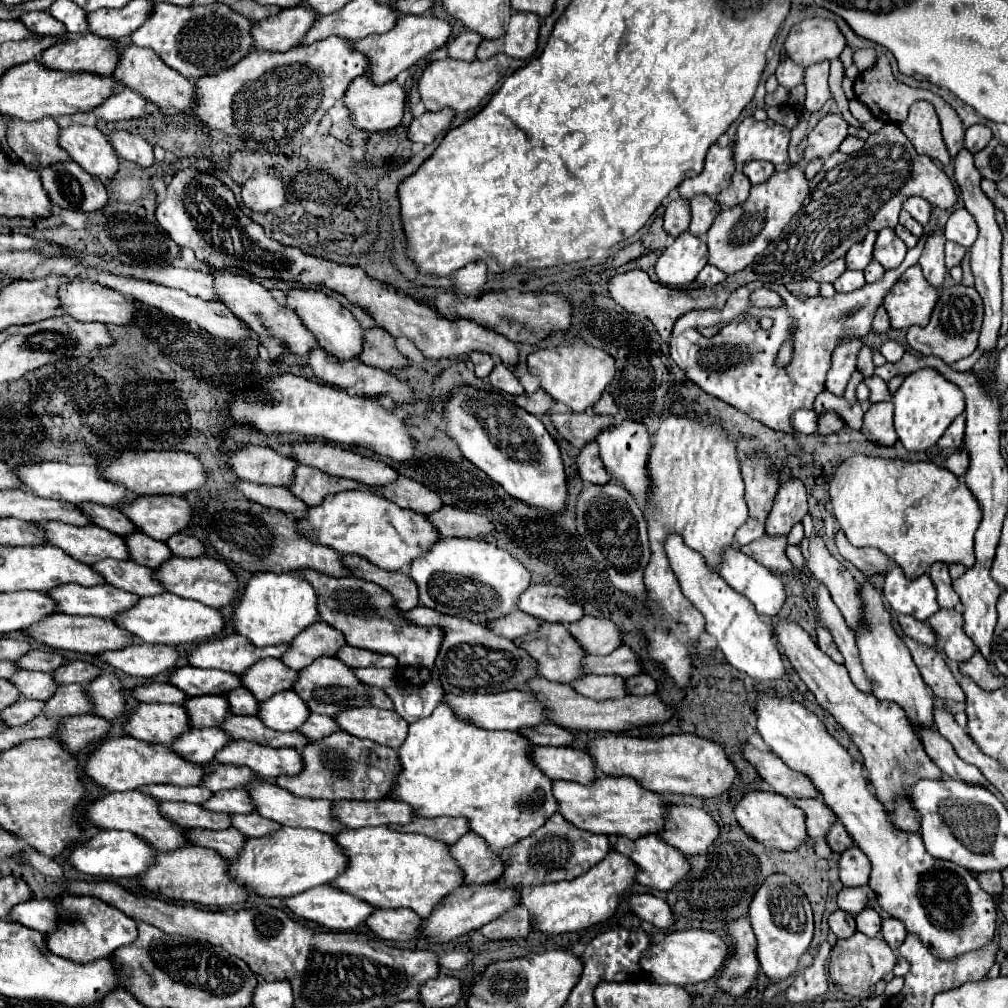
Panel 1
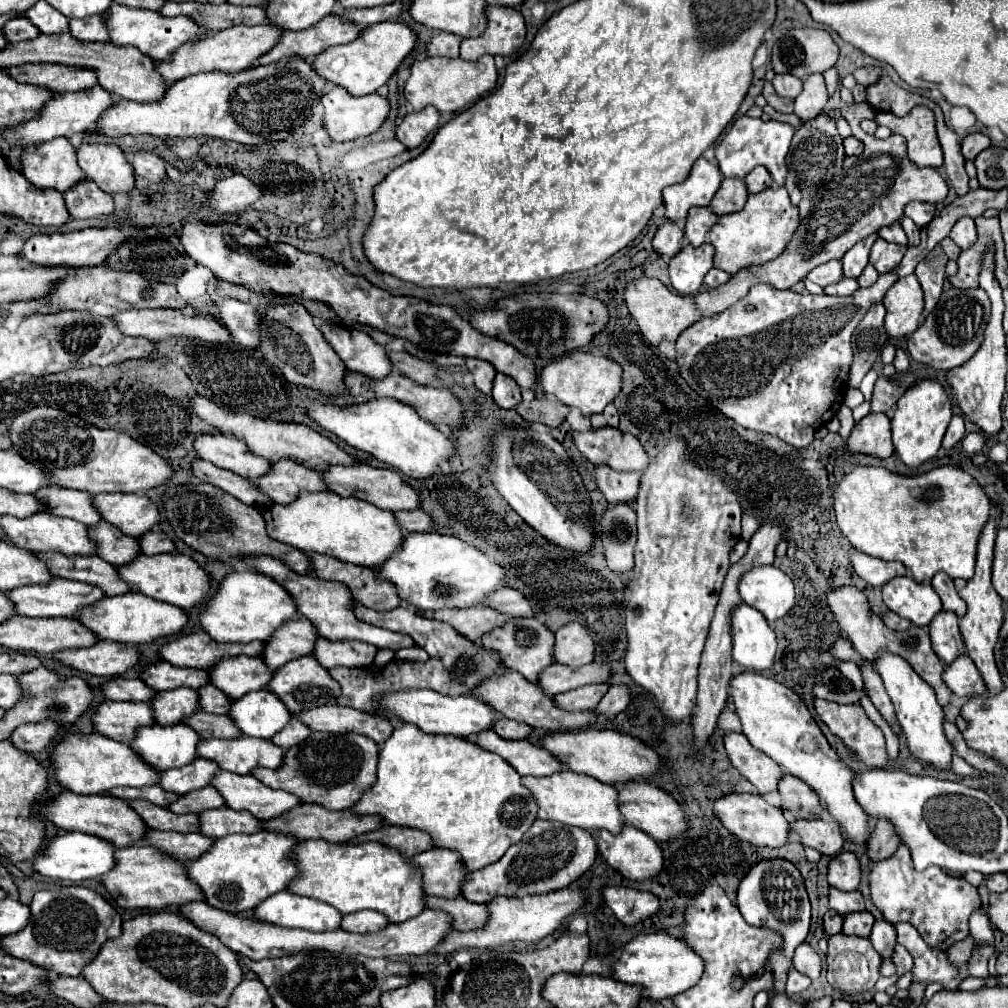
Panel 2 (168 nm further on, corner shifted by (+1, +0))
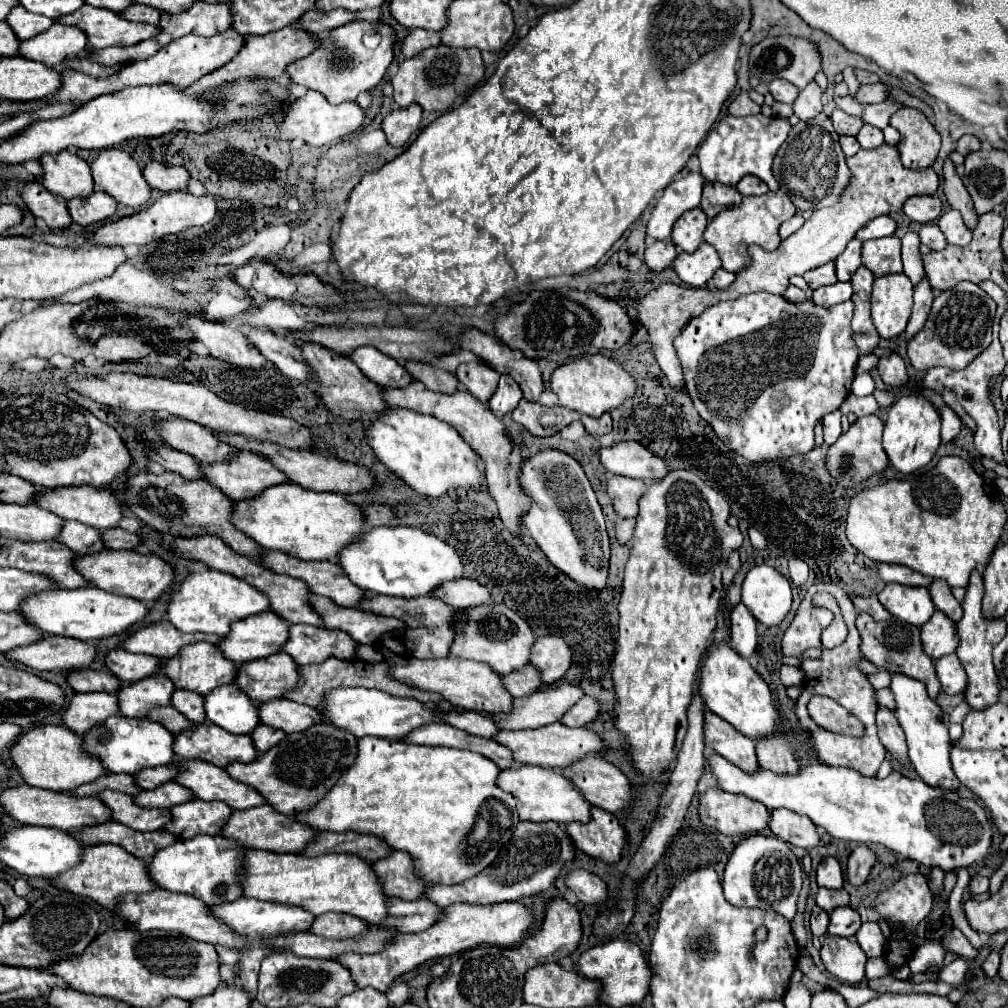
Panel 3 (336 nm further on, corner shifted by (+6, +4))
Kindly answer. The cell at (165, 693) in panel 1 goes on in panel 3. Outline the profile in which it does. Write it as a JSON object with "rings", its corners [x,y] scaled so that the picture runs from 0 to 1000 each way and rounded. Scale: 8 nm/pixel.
{"rings":[[[76,664],[66,670],[66,678],[72,682],[72,686],[104,686],[104,688],[116,688],[118,676],[106,666],[92,666],[92,664]]]}

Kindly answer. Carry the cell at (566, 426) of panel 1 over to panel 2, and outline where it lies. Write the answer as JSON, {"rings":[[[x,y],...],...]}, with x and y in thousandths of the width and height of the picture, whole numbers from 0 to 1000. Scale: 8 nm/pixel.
{"rings":[[[595,424],[579,430],[567,428],[567,434],[573,447],[585,459],[599,459],[613,467],[637,467],[645,459],[635,438],[613,424]]]}

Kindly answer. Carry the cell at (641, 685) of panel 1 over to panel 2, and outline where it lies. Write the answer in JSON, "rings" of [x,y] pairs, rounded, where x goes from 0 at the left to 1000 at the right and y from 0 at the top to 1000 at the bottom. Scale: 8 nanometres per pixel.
{"rings":[[[607,680],[603,684],[601,691],[597,691],[597,695],[591,701],[591,705],[595,709],[599,709],[599,713],[603,713],[603,711],[609,711],[615,705],[619,705],[625,695],[627,695],[627,686],[621,684],[621,680]]]}

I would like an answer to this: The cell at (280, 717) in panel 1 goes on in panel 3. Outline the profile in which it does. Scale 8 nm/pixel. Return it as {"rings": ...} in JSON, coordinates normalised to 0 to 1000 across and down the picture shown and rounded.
{"rings":[[[233,678],[219,680],[201,691],[203,709],[227,727],[249,727],[255,721],[255,699]]]}

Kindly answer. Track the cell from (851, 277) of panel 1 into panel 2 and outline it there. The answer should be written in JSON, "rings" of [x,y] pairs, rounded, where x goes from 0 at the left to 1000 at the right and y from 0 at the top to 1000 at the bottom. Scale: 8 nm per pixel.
{"rings":[[[835,277],[831,281],[825,281],[823,285],[817,287],[819,293],[845,293],[851,287],[851,279],[849,277]]]}

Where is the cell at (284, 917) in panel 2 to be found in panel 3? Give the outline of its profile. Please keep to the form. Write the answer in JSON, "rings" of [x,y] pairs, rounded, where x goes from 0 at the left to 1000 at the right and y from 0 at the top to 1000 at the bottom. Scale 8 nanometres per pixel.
{"rings":[[[237,890],[229,896],[211,898],[211,900],[207,900],[207,906],[215,914],[219,914],[221,918],[225,918],[227,922],[231,922],[233,926],[237,926],[245,932],[245,938],[241,941],[231,943],[231,939],[213,938],[213,943],[217,947],[219,975],[225,979],[231,979],[231,981],[245,983],[249,993],[253,993],[253,987],[255,987],[255,967],[257,967],[259,953],[271,945],[279,945],[279,941],[267,938],[267,934],[277,930],[277,928],[305,924],[307,918],[311,916],[311,908],[303,906],[303,902],[293,902],[291,898],[271,898],[267,894],[251,894],[245,890]]]}

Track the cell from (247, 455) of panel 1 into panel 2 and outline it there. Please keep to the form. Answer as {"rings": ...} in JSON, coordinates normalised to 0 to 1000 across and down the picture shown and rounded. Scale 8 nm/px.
{"rings":[[[200,432],[192,439],[198,455],[212,459],[214,463],[232,467],[240,473],[246,473],[254,477],[256,473],[262,473],[268,469],[268,457],[262,453],[252,451],[240,436],[228,434],[228,432]]]}

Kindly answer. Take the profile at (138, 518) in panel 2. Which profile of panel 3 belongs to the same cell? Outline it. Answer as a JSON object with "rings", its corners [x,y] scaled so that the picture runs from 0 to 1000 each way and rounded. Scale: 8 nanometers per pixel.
{"rings":[[[80,481],[80,483],[55,483],[55,485],[39,485],[33,493],[33,499],[39,501],[41,505],[47,505],[55,511],[59,511],[61,515],[68,517],[78,517],[82,521],[94,523],[98,527],[116,523],[118,515],[120,515],[120,503],[114,497],[114,491],[110,489],[110,485],[106,483],[88,483],[88,481]]]}

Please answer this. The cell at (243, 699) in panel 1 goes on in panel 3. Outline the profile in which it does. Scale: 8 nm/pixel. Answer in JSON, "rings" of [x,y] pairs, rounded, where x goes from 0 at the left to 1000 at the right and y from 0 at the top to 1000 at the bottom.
{"rings":[[[176,684],[170,689],[170,699],[191,717],[201,717],[201,713],[203,713],[201,691],[195,689],[195,688],[186,688],[182,684]]]}

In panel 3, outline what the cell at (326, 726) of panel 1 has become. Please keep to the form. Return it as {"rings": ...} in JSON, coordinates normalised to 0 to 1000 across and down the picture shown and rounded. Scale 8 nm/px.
{"rings":[[[255,719],[249,727],[251,739],[257,747],[267,745],[271,739],[275,739],[275,735],[279,735],[279,731],[283,731],[283,727],[279,727],[277,723],[267,723],[265,719]]]}

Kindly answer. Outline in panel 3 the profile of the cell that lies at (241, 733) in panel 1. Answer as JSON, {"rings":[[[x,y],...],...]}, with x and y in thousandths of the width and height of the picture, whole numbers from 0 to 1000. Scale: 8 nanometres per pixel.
{"rings":[[[164,699],[164,701],[156,701],[156,703],[150,703],[146,707],[146,713],[154,715],[154,717],[160,717],[166,725],[170,725],[172,729],[176,729],[180,723],[186,723],[186,717],[184,711],[180,711],[180,707],[176,707],[170,699]]]}

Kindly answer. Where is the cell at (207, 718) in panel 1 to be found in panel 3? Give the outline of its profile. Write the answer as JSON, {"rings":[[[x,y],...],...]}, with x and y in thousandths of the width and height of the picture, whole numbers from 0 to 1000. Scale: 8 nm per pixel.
{"rings":[[[162,668],[144,672],[134,678],[126,678],[116,686],[118,705],[124,711],[142,713],[148,703],[168,699],[168,691],[172,689],[172,686],[172,678]]]}

